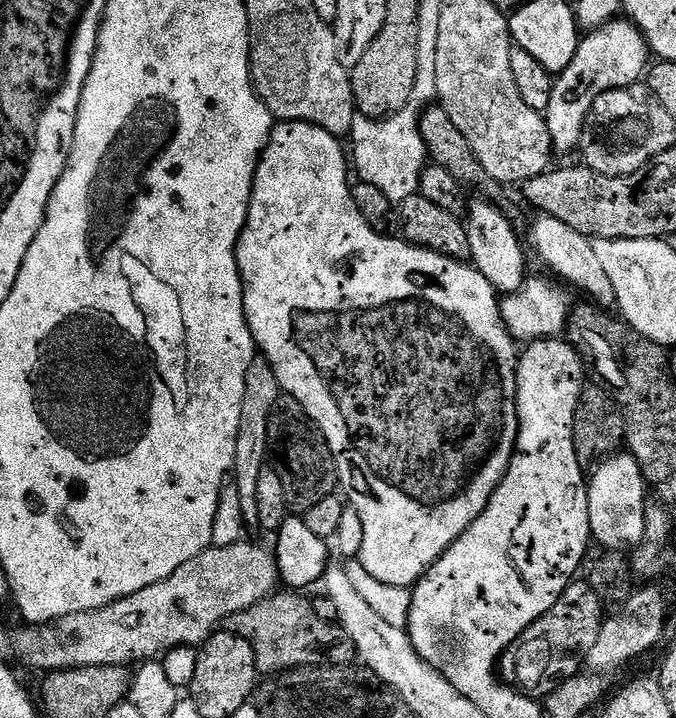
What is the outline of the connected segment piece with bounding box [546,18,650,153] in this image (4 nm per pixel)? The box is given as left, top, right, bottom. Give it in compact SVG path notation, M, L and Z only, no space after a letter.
M617 18L604 24L602 27L589 31L581 39L578 50L574 54L574 62L566 66L566 70L555 77L550 94L550 106L546 113L550 138L553 149L560 152L576 152L580 146L580 139L584 133L584 126L588 123L595 107L596 100L602 94L606 94L615 88L631 88L637 83L636 80L645 75L650 64L650 49L648 43L639 28L627 18Z

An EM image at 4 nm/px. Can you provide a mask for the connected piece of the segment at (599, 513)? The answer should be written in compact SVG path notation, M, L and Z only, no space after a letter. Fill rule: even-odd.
M613 454L599 461L595 468L596 473L586 480L592 540L602 548L631 549L644 538L646 485L642 470L630 454Z

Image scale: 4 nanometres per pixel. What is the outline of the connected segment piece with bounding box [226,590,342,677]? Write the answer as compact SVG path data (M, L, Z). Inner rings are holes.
M277 590L262 602L250 606L238 614L234 614L226 621L227 631L241 636L242 639L245 639L250 644L256 659L257 673L269 677L276 675L278 672L288 672L292 668L311 666L317 663L318 656L316 656L316 652L323 650L324 640L341 639L341 629L335 623L318 618L314 614L314 610L311 609L311 599L308 596L304 596L306 595L296 590Z

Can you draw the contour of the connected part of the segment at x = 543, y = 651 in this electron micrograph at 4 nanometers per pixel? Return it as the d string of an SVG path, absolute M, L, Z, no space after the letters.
M587 582L569 584L566 591L558 598L558 602L554 602L554 606L550 606L550 610L546 610L546 614L542 614L542 618L535 620L504 651L498 661L498 675L501 681L508 687L533 698L543 698L551 694L562 682L577 675L585 667L585 660L590 653L590 648L597 641L600 627L606 619L604 608L606 609L605 601L600 599L599 594Z

